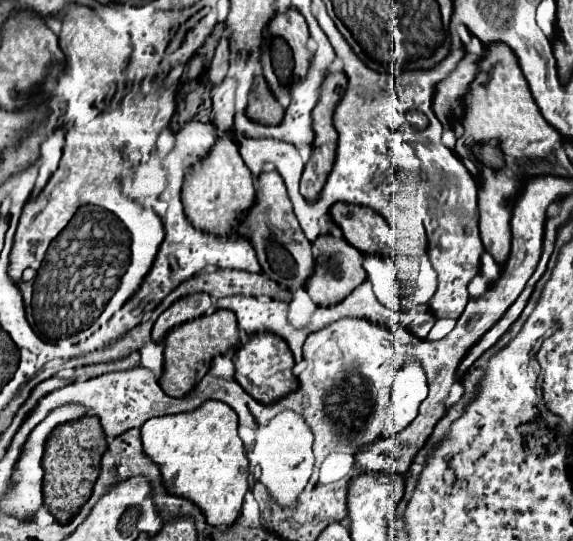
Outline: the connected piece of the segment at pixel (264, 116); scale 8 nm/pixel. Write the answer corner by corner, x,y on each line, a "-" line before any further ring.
256,75
248,93
246,115
250,115
250,119
254,121
272,125
276,121
282,121
282,113
284,113
284,107
272,95
266,79
262,75

